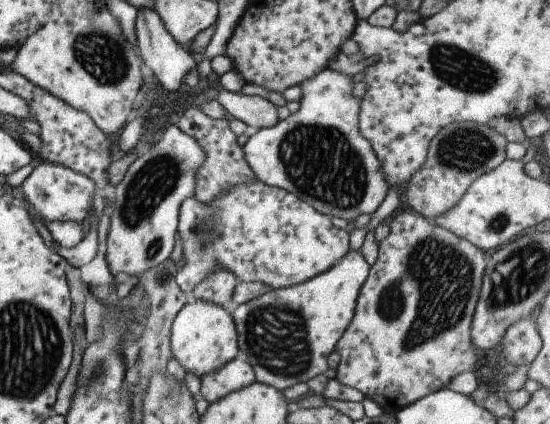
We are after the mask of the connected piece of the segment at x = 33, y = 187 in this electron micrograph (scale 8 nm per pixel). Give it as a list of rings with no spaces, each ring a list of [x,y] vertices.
[[[39,161],[34,162],[32,171],[22,181],[20,188],[25,200],[32,204],[44,222],[70,221],[76,224],[81,224],[84,217],[91,214],[92,196],[96,192],[95,184],[84,174],[56,163]]]

